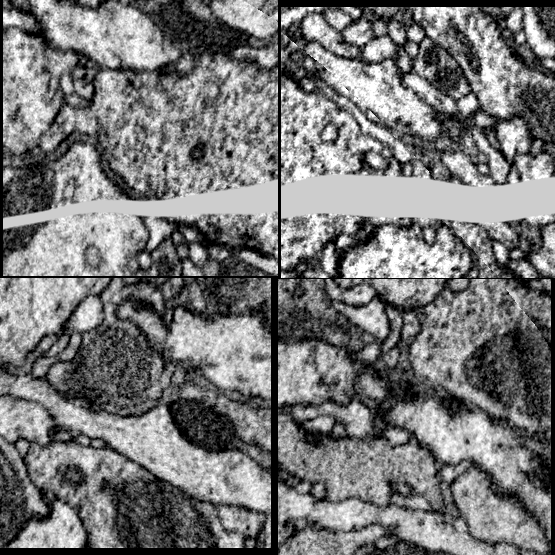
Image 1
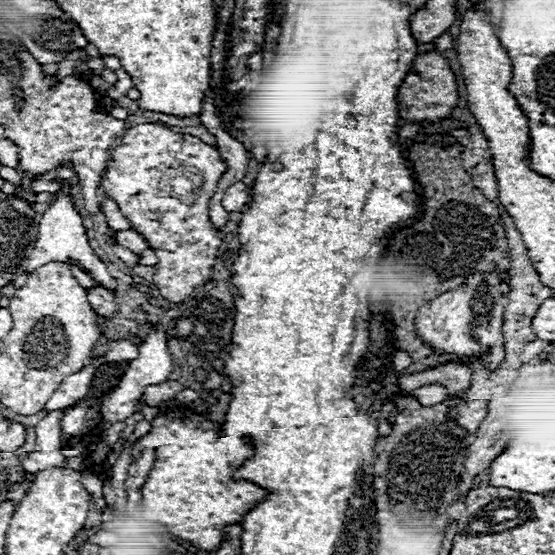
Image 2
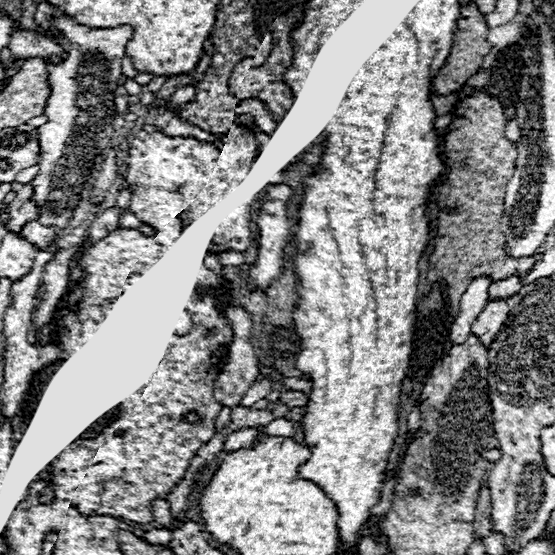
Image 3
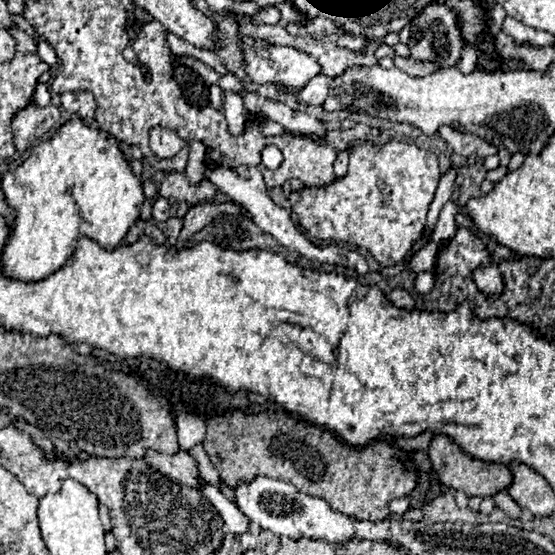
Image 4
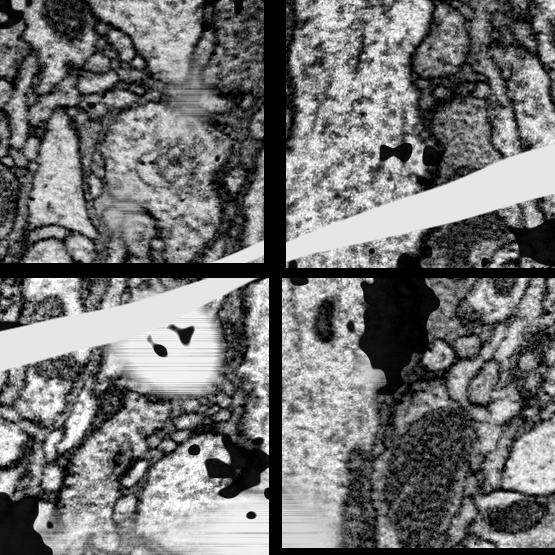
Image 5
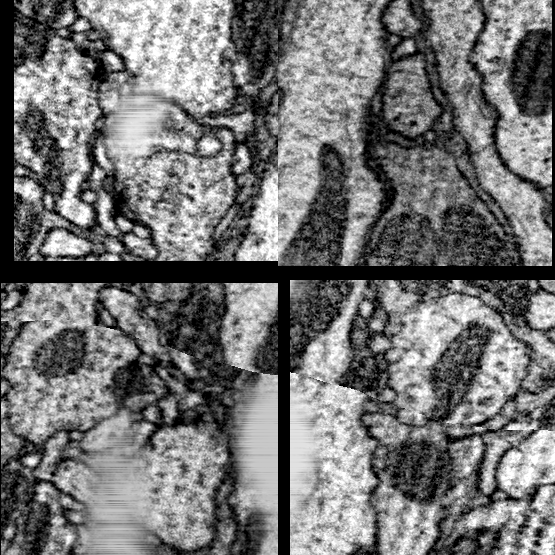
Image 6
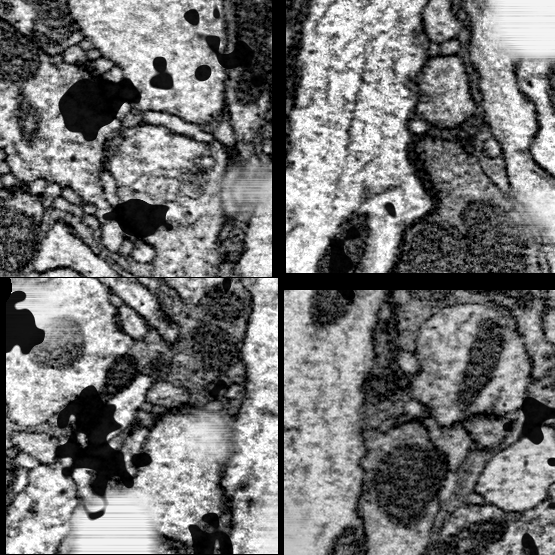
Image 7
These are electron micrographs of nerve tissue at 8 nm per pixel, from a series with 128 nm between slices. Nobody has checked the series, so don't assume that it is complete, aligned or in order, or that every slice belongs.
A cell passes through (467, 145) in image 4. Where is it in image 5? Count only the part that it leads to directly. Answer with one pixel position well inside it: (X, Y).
(99, 63)

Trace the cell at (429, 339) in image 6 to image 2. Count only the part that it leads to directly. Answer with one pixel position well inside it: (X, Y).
(461, 323)

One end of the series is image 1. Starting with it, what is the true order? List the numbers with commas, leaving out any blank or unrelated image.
1, 3, 4, 5, 2, 7, 6

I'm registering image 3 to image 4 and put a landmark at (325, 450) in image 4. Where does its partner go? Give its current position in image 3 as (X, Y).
(461, 204)

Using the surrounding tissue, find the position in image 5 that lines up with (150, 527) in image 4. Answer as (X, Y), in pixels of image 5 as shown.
(545, 371)

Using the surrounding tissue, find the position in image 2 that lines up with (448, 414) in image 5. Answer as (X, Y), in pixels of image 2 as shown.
(454, 413)

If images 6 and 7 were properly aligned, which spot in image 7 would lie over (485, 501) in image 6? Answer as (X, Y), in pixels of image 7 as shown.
(464, 509)

